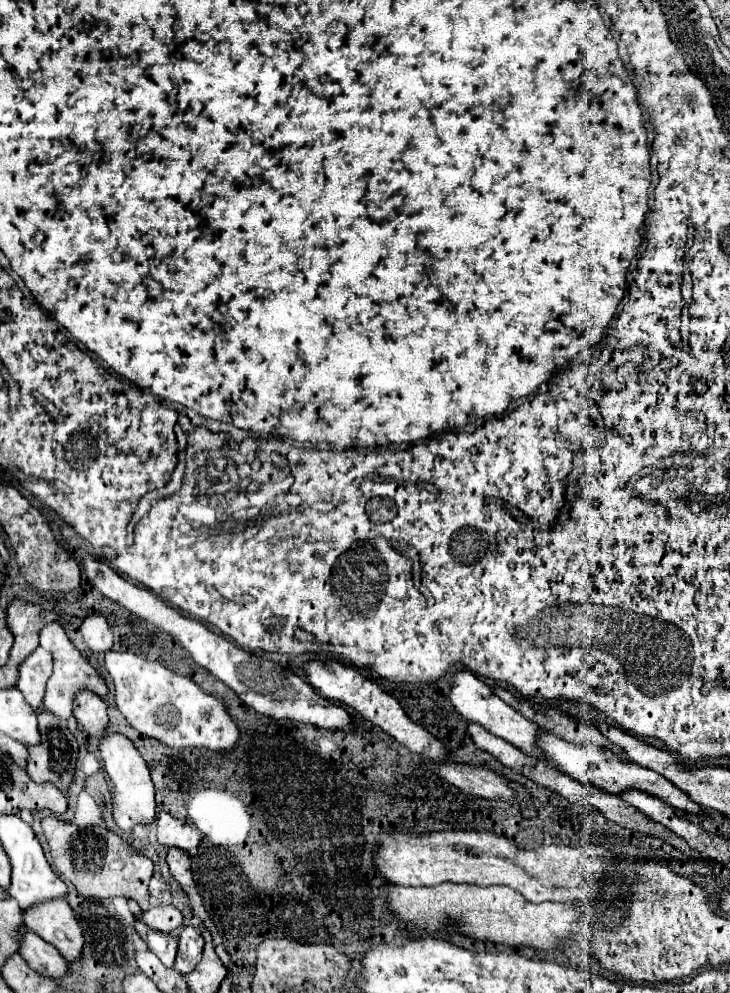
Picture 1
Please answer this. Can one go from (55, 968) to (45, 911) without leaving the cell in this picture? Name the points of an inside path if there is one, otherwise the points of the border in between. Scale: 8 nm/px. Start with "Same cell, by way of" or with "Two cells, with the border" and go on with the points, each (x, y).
Two cells, with the border (26, 927), (32, 930), (32, 932), (38, 934), (38, 936), (46, 940), (46, 942), (53, 944), (69, 963)

